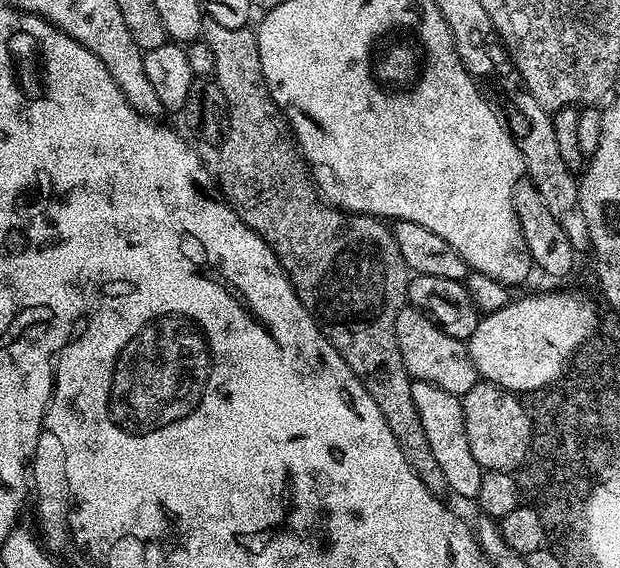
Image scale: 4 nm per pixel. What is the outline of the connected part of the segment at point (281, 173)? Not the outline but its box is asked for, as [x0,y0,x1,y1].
[201,18,450,500]

